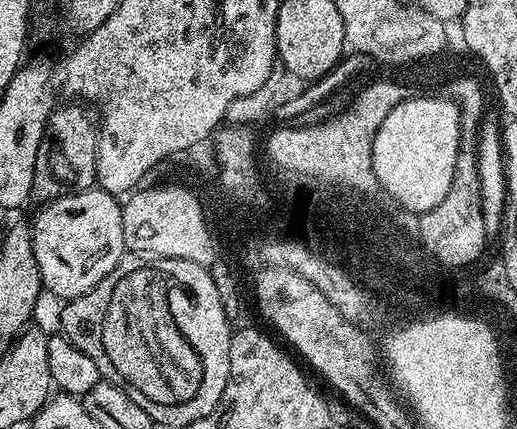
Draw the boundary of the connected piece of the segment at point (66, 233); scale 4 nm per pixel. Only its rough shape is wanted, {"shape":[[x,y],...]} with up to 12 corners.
{"shape":[[91,188],[32,221],[45,293],[79,298],[127,253],[119,199]]}

